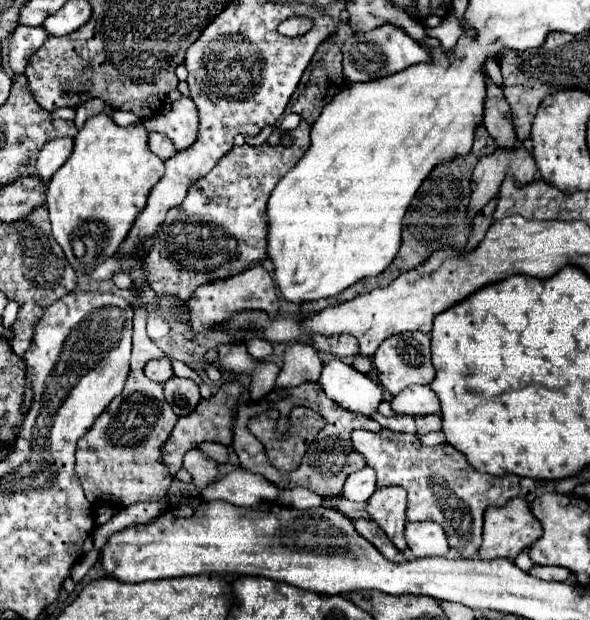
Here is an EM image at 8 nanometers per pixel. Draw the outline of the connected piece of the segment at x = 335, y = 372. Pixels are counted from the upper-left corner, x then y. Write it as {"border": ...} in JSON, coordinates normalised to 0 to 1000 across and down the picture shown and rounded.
{"border":[[[568,576],[547,589],[541,621],[561,647],[598,666],[632,669],[646,650],[646,624],[622,605],[602,598],[595,589]]]}

